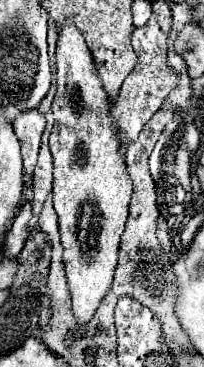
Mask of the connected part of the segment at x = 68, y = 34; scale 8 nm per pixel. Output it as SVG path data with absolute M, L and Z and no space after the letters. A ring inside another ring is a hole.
M64 21L58 31L56 83L58 89L52 101L56 127L50 133L50 151L54 157L52 199L64 245L72 311L80 323L88 323L112 285L118 243L128 219L132 181L126 171L114 119L110 117L110 99L98 81L90 49L86 49L82 33L78 33L72 21Z

